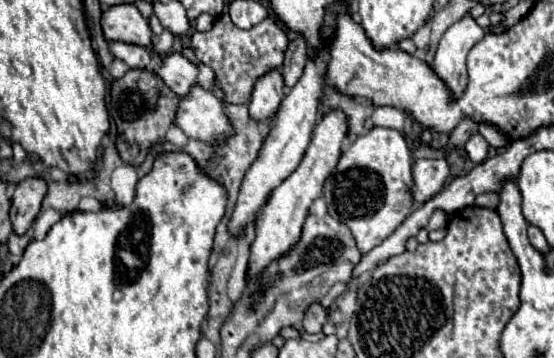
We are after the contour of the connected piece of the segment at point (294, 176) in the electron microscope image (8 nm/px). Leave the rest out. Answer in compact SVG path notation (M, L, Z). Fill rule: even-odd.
M334 110L334 112L326 114L318 122L318 126L314 130L314 136L312 136L312 142L306 150L300 166L278 188L274 188L268 204L260 210L260 216L258 216L258 222L256 222L256 240L250 246L248 276L256 276L272 260L286 254L298 242L304 218L308 216L308 208L322 194L324 180L328 178L328 174L334 170L334 166L338 162L342 142L346 138L346 126L348 126L346 116L340 110Z

